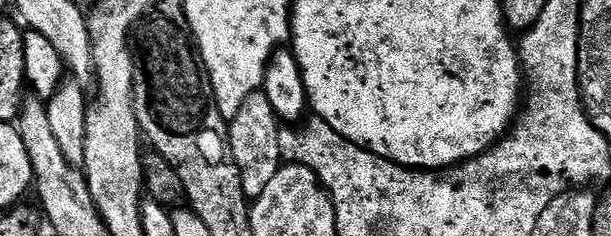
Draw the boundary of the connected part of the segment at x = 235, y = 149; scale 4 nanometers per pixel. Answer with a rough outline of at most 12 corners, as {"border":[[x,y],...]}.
{"border":[[265,92],[229,121],[247,201],[264,194],[280,154],[280,121]]}

